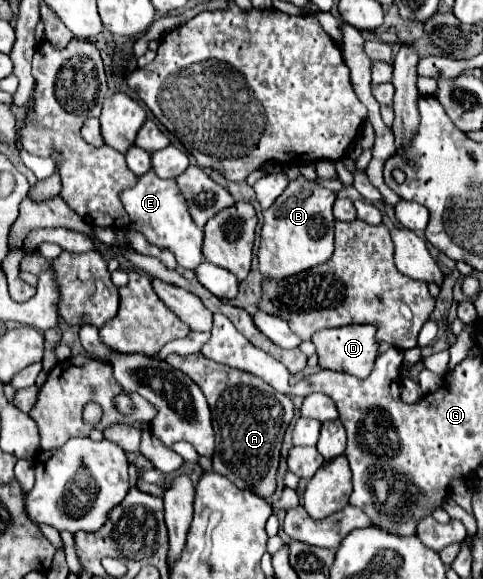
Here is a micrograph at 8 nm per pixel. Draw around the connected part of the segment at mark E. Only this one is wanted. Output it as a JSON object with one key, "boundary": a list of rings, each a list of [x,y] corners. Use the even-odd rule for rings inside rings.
{"boundary":[[[148,170],[144,176],[138,178],[136,186],[130,190],[124,190],[120,194],[122,204],[130,216],[130,226],[138,232],[142,232],[150,244],[156,244],[160,248],[168,248],[174,252],[178,264],[182,268],[196,268],[204,256],[202,256],[202,238],[204,232],[198,228],[188,212],[186,200],[180,194],[176,180],[162,180],[154,174],[154,170]]]}

